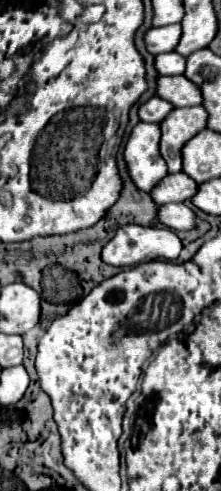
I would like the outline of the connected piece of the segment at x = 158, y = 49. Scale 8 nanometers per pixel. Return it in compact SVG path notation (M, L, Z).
M164 26L164 28L152 28L146 32L146 46L150 54L164 54L174 52L178 42L182 38L182 26Z

